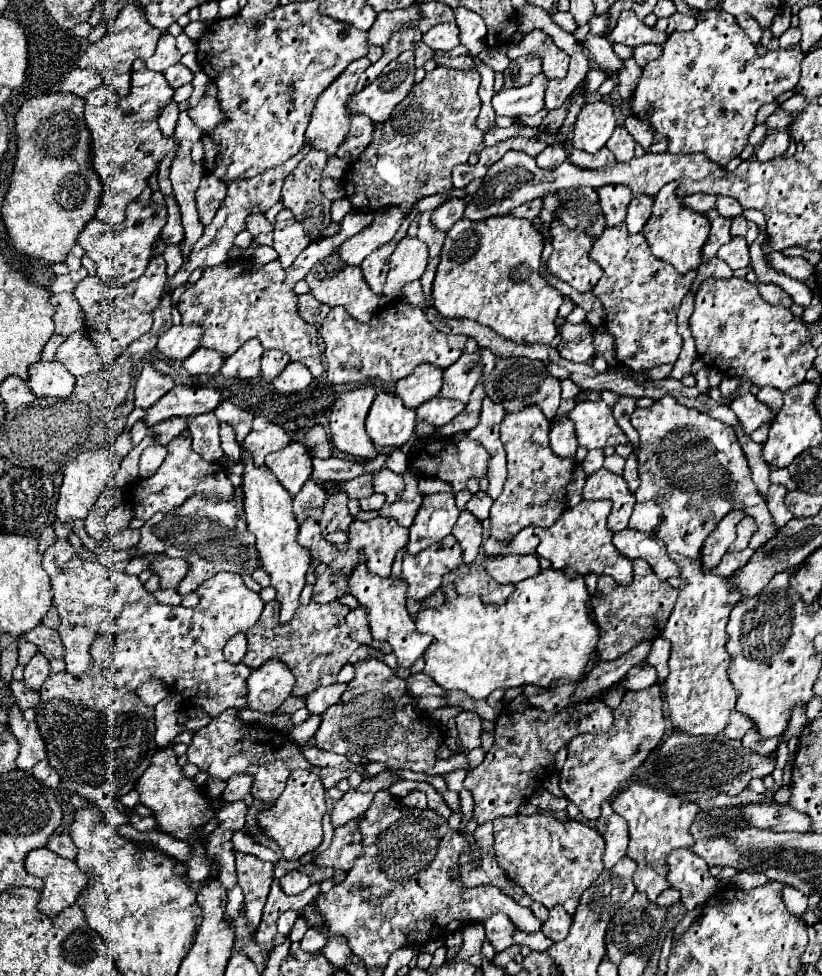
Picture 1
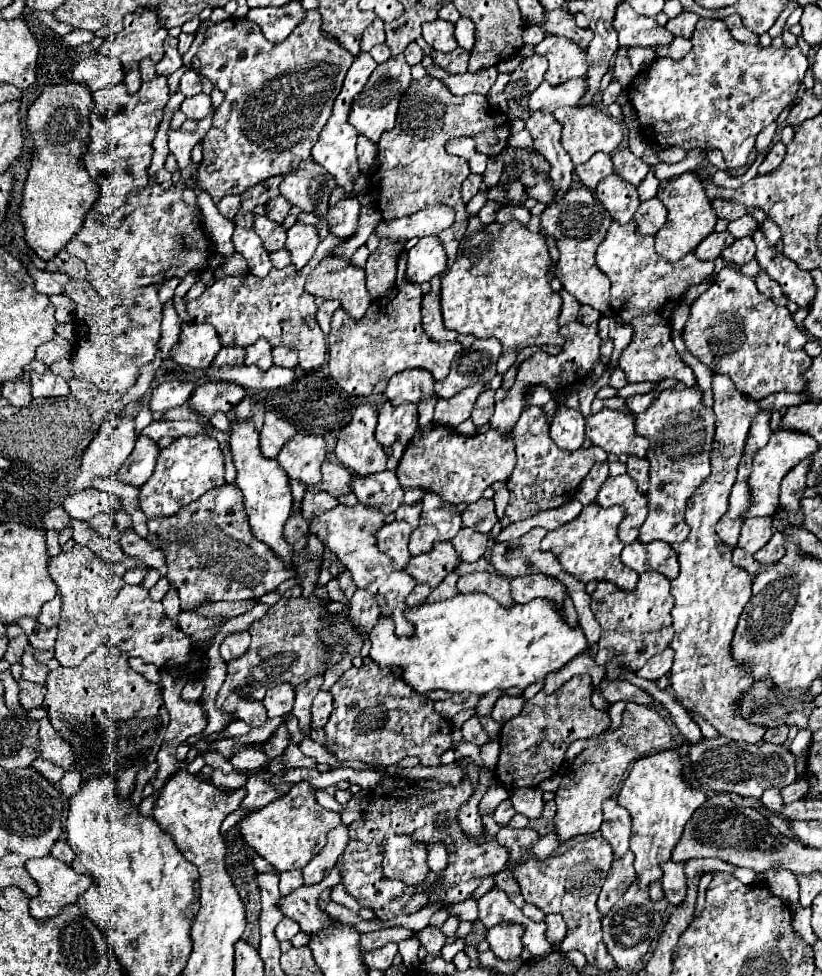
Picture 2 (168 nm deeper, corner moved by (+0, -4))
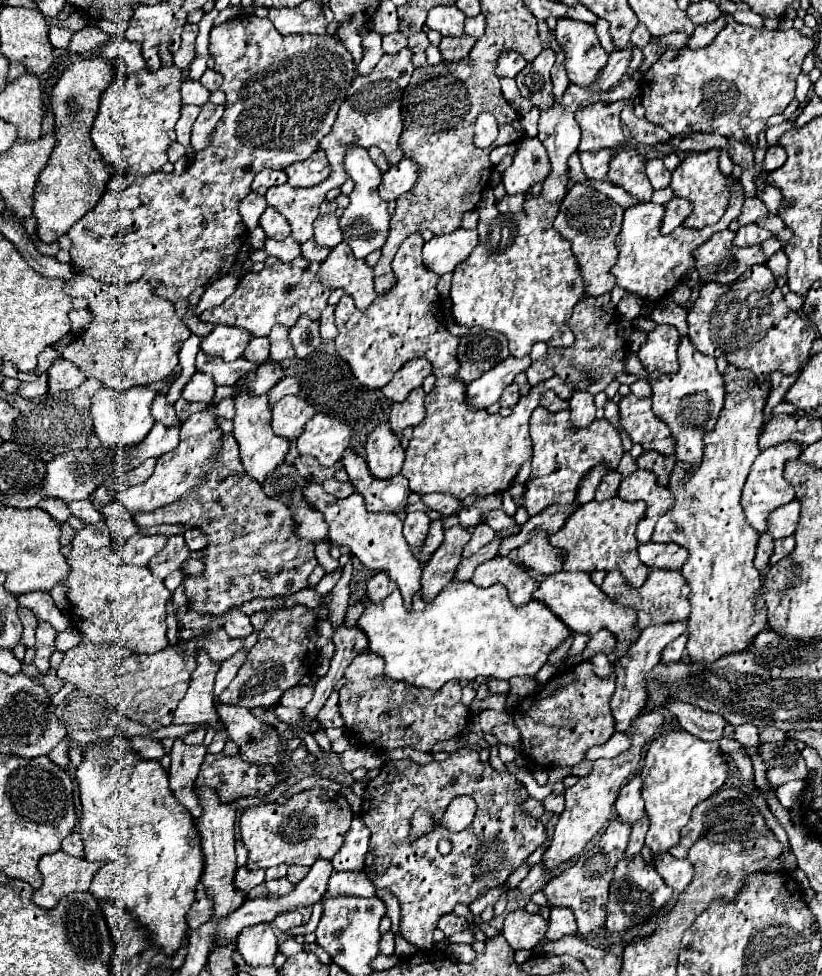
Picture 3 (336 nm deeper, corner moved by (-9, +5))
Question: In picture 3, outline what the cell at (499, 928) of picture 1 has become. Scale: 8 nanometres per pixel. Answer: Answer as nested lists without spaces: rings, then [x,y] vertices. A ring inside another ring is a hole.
[[[517,909],[511,911],[505,917],[505,925],[503,925],[503,937],[507,939],[507,943],[517,951],[517,949],[533,949],[547,931],[547,921],[535,913],[527,913],[525,909]]]

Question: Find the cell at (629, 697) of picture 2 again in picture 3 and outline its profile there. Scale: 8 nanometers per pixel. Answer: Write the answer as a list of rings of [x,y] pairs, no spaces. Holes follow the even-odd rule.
[[[667,699],[665,707],[679,719],[681,727],[705,741],[717,741],[721,737],[733,737],[733,725],[725,723],[725,719],[717,713],[707,713],[691,703],[683,703],[679,699]]]

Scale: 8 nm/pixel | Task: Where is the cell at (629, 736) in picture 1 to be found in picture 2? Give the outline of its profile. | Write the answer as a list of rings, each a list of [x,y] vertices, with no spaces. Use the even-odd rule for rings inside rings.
[[[634,702],[626,704],[622,726],[616,732],[606,730],[602,736],[592,738],[590,746],[570,764],[570,770],[564,774],[562,784],[556,790],[558,812],[554,816],[554,832],[558,842],[562,844],[578,834],[598,832],[602,824],[602,802],[620,790],[628,768],[636,762],[634,758],[646,756],[654,750],[660,752],[670,746],[670,728],[654,708]]]

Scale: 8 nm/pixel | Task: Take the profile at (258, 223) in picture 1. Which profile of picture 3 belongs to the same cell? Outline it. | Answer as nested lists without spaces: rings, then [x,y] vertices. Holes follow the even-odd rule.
[[[267,207],[267,209],[265,209],[265,213],[261,215],[259,223],[261,223],[263,231],[265,231],[269,237],[273,237],[275,241],[283,241],[285,237],[291,235],[291,227],[289,227],[287,219],[285,219],[281,213],[277,213],[273,207]]]

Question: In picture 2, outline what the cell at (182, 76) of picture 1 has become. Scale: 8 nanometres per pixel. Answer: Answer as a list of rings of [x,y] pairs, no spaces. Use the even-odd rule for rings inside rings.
[[[188,70],[180,80],[180,90],[184,96],[196,96],[202,92],[202,80],[194,70]]]

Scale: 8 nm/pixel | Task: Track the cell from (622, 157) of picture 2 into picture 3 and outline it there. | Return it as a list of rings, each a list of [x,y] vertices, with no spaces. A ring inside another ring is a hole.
[[[645,159],[645,175],[655,189],[663,189],[671,181],[671,173],[665,169],[661,159]]]

